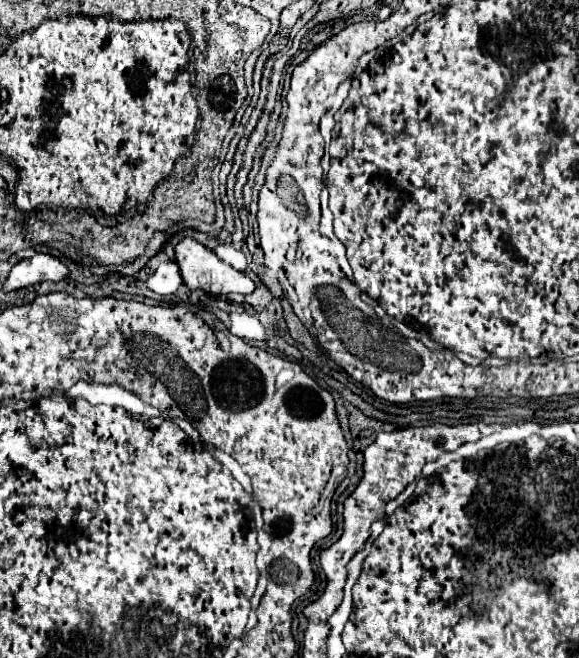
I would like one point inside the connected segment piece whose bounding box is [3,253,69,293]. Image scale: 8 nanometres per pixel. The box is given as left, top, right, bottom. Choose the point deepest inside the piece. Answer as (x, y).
(43, 267)

